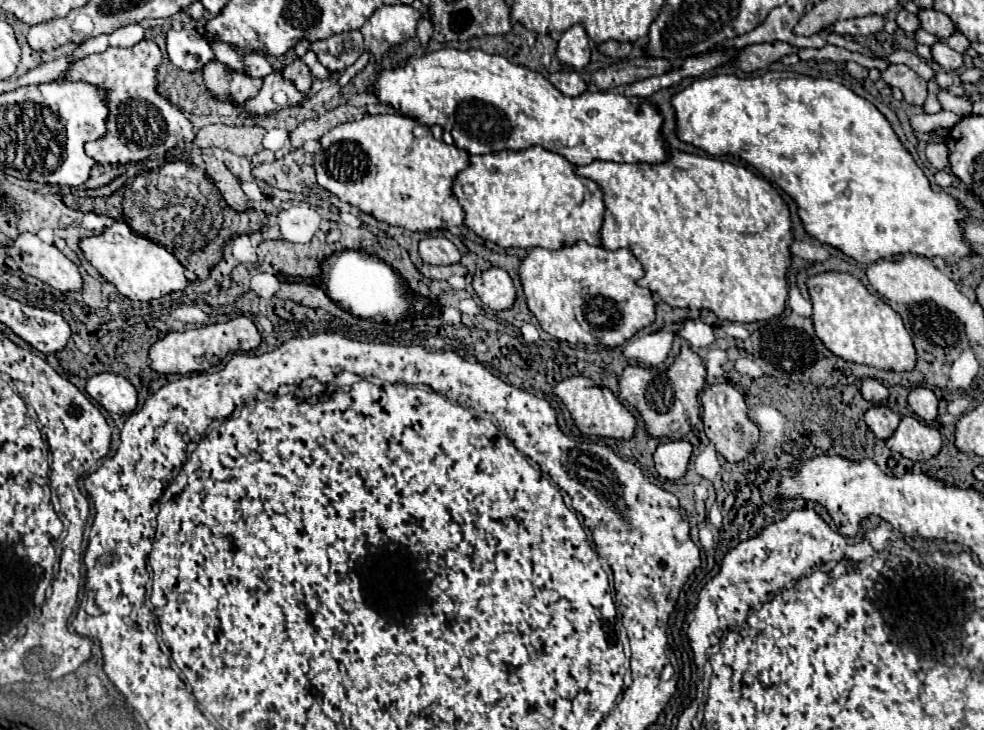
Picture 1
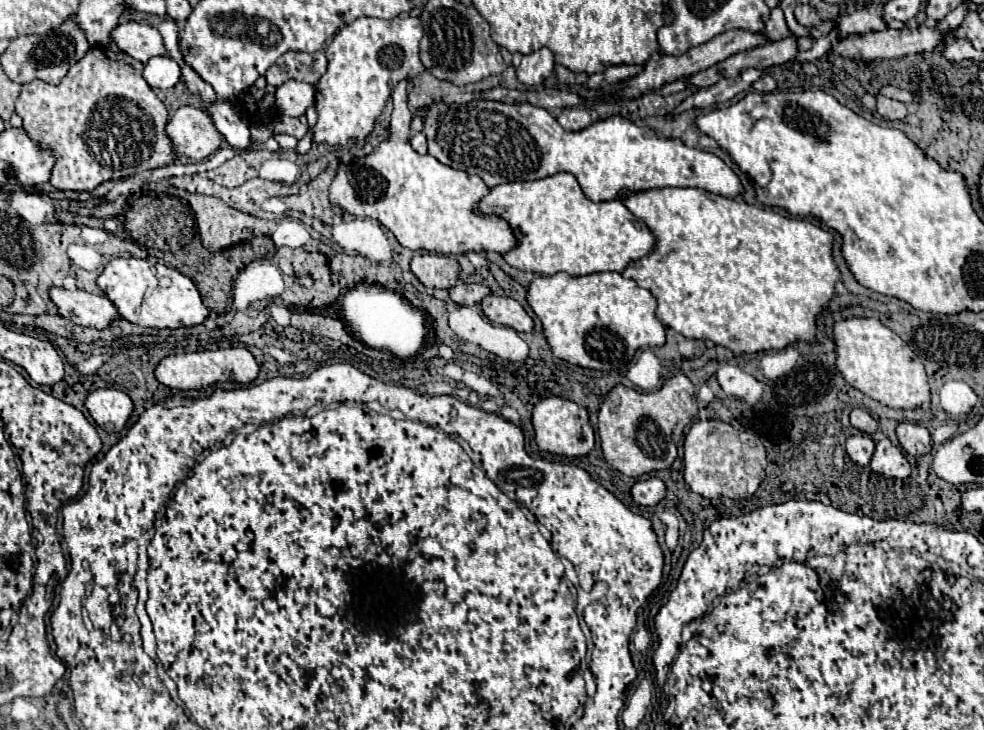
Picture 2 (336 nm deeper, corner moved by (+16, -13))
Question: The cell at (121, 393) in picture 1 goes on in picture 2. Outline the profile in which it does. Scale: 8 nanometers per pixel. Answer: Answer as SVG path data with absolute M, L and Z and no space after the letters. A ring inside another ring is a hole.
M106 388L106 390L94 390L86 398L86 408L98 426L104 428L106 424L114 424L116 432L120 432L126 426L134 410L134 404L130 396L124 394L122 390Z

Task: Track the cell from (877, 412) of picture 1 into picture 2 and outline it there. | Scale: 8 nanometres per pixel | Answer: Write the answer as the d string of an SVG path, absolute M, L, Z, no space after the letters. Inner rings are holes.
M858 434L858 436L852 436L848 438L846 442L846 454L852 462L860 464L860 466L866 466L870 464L870 458L874 454L874 442L870 436L866 434Z

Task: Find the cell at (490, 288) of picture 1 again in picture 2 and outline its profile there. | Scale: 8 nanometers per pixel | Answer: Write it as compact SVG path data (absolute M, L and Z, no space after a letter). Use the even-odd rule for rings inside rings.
M490 294L488 298L482 300L482 312L488 316L490 322L510 326L518 332L532 332L534 320L528 316L528 312L512 298L508 296L494 296Z

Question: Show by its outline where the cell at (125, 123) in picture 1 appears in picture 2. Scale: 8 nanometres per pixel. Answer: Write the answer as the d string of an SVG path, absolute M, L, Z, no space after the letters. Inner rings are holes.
M90 48L88 54L76 62L60 84L48 84L42 80L22 86L16 100L16 114L24 120L22 128L28 138L42 150L52 150L54 166L50 172L50 184L56 190L92 192L106 180L118 180L134 176L144 170L172 164L172 144L164 134L168 112L162 100L152 92L148 82L142 78L144 64L123 52L114 53L108 48Z

